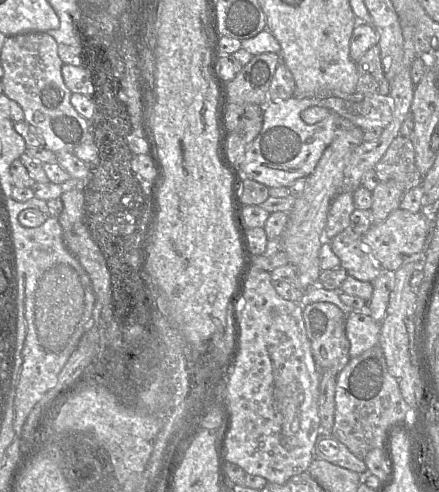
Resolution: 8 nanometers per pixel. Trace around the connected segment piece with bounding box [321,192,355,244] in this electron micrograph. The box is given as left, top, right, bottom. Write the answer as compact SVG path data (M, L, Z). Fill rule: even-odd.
M339 192L328 210L326 226L321 235L321 244L331 244L332 239L338 233L350 227L350 216L354 210L353 192Z

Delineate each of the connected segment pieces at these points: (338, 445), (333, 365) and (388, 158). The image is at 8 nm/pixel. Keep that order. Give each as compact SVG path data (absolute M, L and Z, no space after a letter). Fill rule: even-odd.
M319 433L314 444L314 457L314 459L323 459L359 474L367 470L364 460L356 457L332 434Z
M313 302L303 306L306 334L320 370L340 372L350 359L346 316L330 302Z
M396 136L382 158L375 165L380 181L395 180L399 188L406 193L421 185L423 175L415 165L415 152L409 137Z

